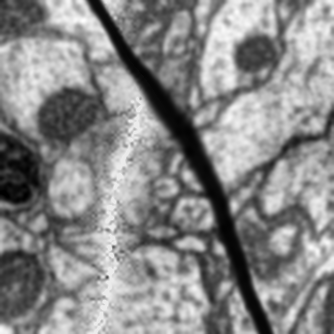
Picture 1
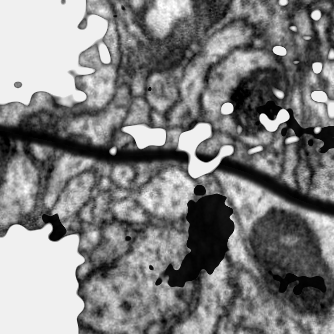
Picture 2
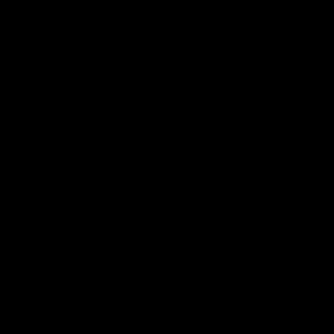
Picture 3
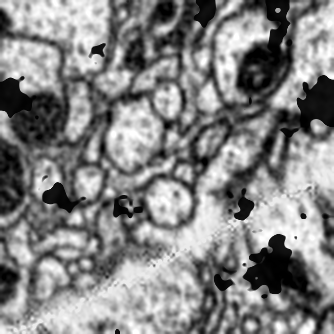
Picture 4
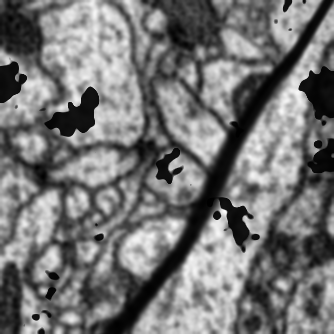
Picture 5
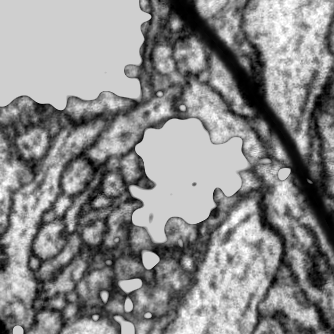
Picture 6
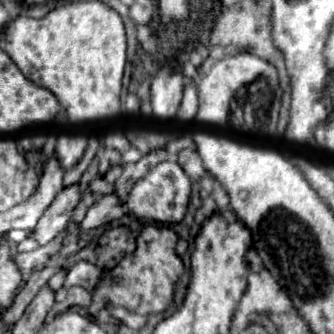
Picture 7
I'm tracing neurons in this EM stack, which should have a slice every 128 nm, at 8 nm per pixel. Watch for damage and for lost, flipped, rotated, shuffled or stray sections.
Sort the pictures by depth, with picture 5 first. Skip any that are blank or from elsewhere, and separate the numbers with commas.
5, 6, 7, 2, 4, 1

